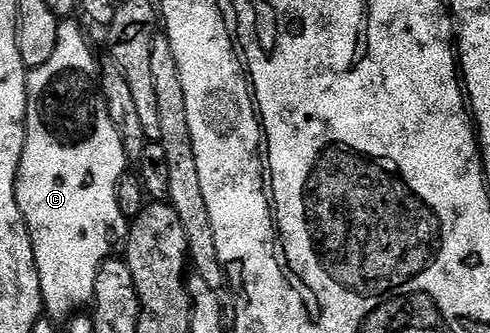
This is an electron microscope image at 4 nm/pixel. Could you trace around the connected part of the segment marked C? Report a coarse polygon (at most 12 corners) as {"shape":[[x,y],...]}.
{"shape":[[76,19],[27,76],[17,205],[50,317],[127,236],[123,142]]}

